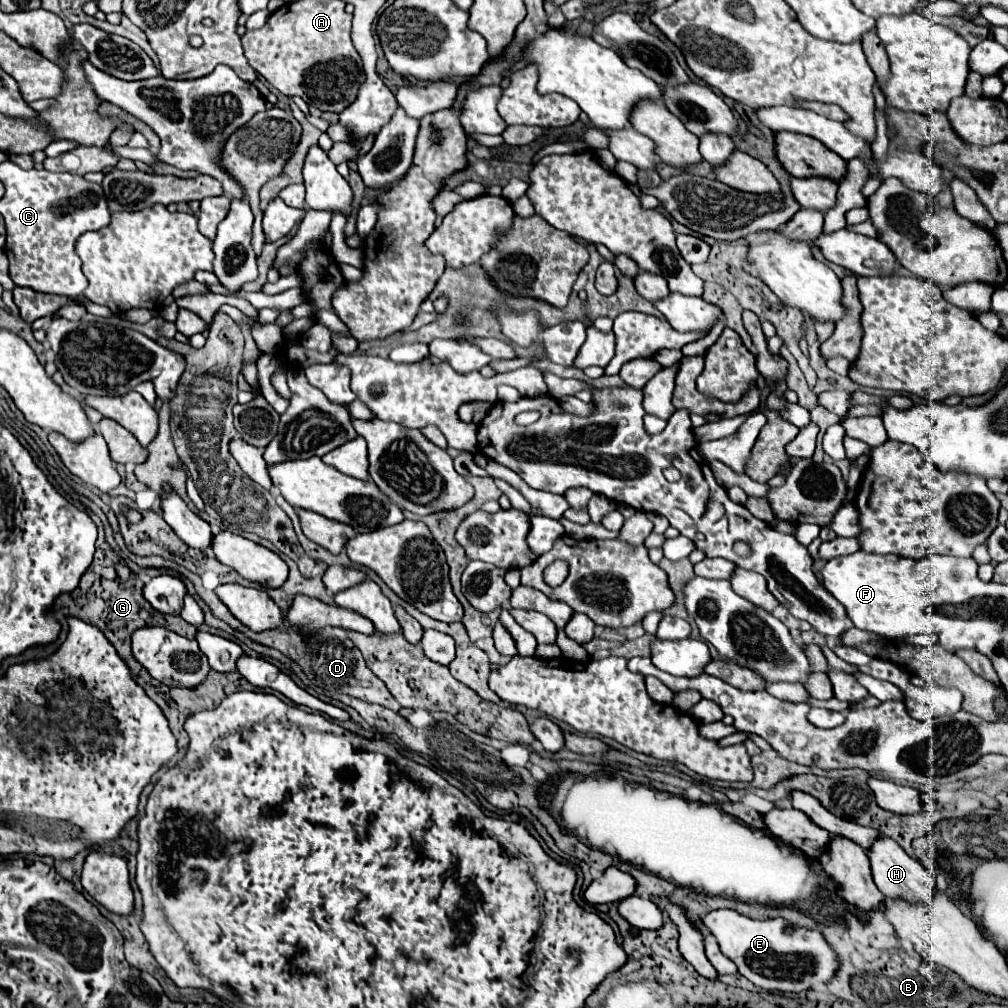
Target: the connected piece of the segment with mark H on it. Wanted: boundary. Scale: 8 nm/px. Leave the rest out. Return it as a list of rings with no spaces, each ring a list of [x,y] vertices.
[[[879,837],[871,845],[867,855],[869,855],[869,861],[871,861],[871,871],[873,871],[875,885],[885,897],[891,897],[891,899],[897,897],[897,899],[903,899],[903,901],[913,903],[913,905],[921,905],[921,903],[933,901],[933,893],[935,893],[933,875],[919,861],[915,861],[905,851],[901,851],[901,847],[893,839]]]

